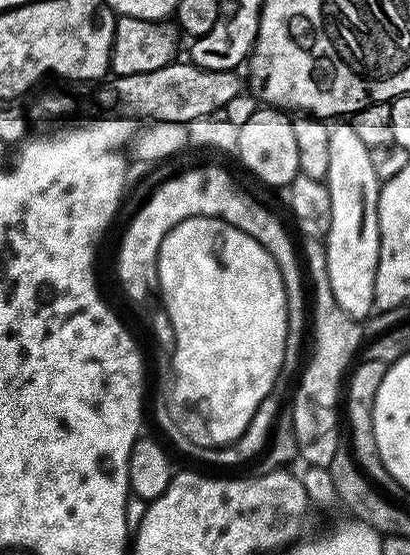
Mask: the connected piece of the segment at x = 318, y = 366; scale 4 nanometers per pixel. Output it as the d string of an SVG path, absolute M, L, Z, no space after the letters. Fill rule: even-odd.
M311 237L305 238L304 244L307 245L307 257L306 253L304 257L305 268L307 270L318 269L314 273L314 289L312 285L314 354L311 355L306 370L304 370L305 365L301 370L301 373L303 372L302 382L299 383L298 390L294 393L292 412L295 441L298 444L298 457L302 461L306 460L307 466L315 465L325 469L330 466L332 458L336 456L336 451L340 447L340 441L338 441L340 390L343 388L344 378L363 344L362 329L358 326L361 324L345 313L340 307L340 303L336 303L336 295L332 295L328 271L323 267L326 264L325 244Z

